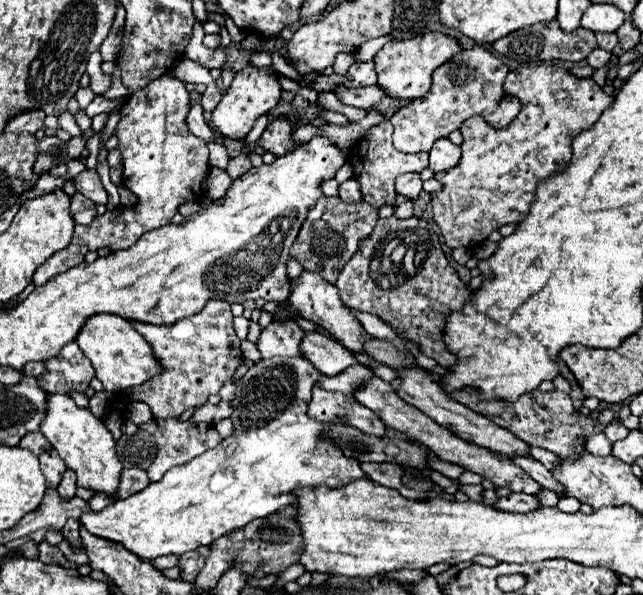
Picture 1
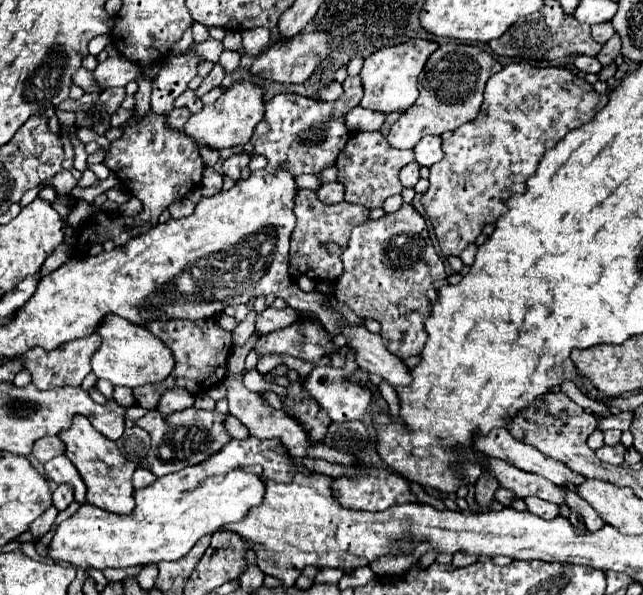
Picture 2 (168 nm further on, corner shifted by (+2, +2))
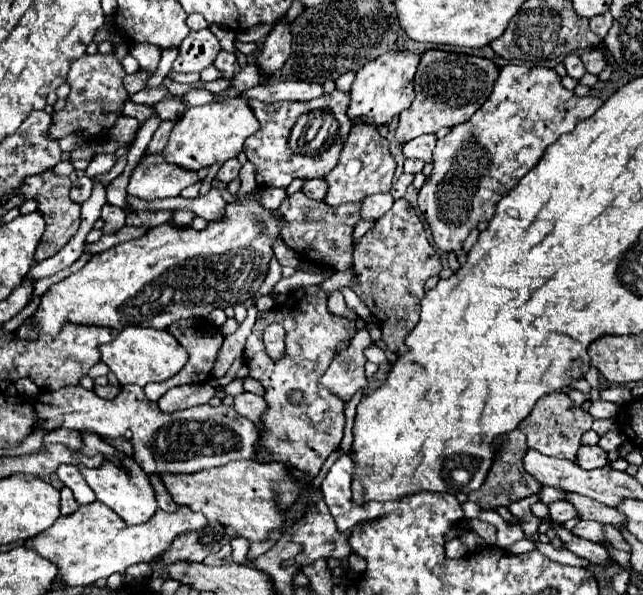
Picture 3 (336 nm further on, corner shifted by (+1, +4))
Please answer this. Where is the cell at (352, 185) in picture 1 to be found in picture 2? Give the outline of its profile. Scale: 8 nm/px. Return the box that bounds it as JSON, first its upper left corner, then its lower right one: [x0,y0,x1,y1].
[316,182,344,204]

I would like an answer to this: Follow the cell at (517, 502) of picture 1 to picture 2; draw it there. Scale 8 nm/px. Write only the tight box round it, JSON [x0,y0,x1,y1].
[526,498,560,518]

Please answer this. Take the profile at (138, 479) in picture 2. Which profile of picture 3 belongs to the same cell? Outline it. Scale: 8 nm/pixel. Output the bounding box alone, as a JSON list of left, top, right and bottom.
[149,474,177,512]

